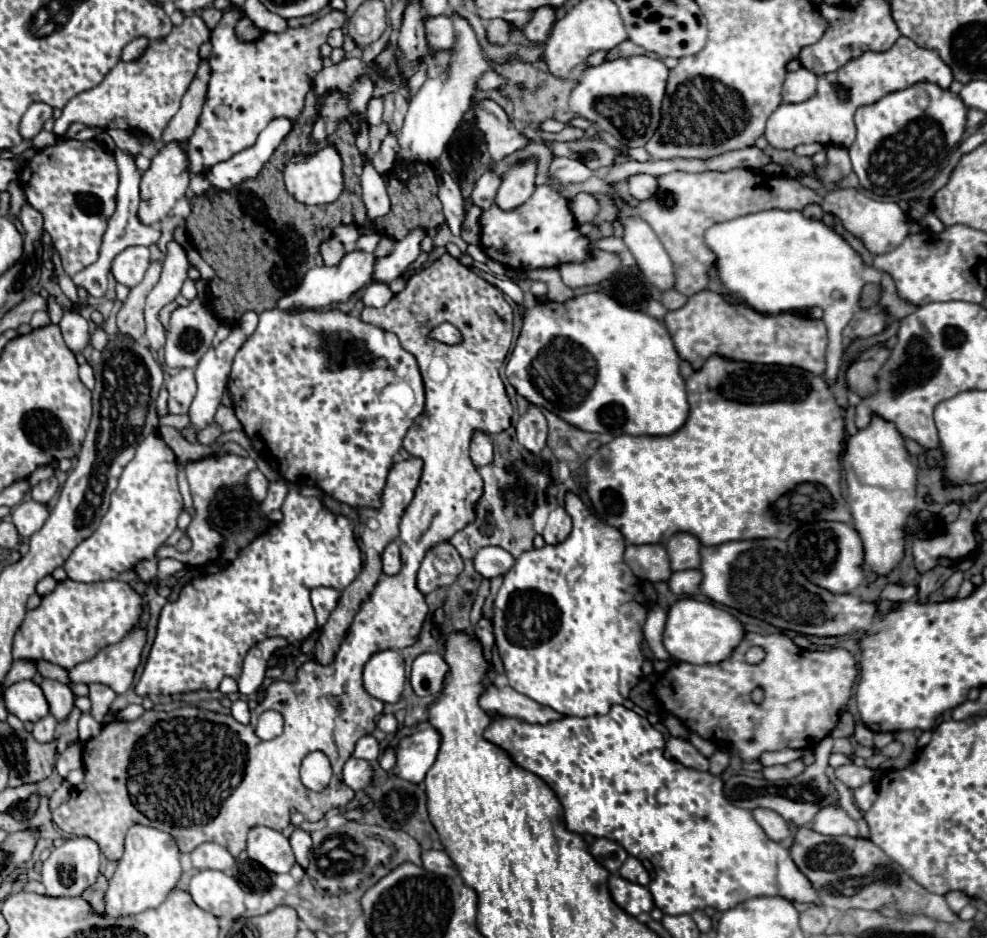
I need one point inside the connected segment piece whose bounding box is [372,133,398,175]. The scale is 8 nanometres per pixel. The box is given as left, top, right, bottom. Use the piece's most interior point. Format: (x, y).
(383, 161)

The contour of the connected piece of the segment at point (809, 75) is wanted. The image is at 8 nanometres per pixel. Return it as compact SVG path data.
M800 67L798 71L790 71L784 81L782 99L784 103L802 103L808 101L816 93L818 75L808 71L806 67Z

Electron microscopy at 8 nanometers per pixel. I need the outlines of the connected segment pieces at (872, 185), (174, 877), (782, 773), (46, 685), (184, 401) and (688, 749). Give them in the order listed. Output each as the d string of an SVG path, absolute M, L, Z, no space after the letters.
M922 81L860 107L854 121L858 133L848 151L862 189L882 197L896 197L934 179L948 151L962 139L966 105L958 95Z
M132 825L126 833L126 847L124 855L118 861L114 875L110 877L110 887L106 891L106 917L118 915L136 915L146 909L158 907L166 895L176 887L182 865L180 865L180 849L176 841L166 831L158 831L154 827Z
M798 759L798 761L792 761L788 765L776 765L776 767L764 767L760 773L764 775L764 779L768 781L778 781L778 779L792 779L796 775L800 775L804 771L804 763Z
M44 679L40 683L40 687L42 687L42 691L46 695L46 701L50 705L50 713L58 721L64 721L68 717L68 713L72 711L72 707L74 707L72 689L66 683L60 683L60 681L54 681L54 679Z
M180 369L174 377L170 377L170 381L166 383L166 389L170 393L170 399L168 399L170 413L186 413L196 395L194 369Z
M670 737L666 743L666 755L680 761L686 767L698 769L698 771L708 771L708 757L704 757L688 739L680 737Z

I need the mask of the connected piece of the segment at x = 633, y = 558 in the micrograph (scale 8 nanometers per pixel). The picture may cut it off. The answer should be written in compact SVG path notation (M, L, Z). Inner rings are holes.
M628 545L624 563L628 563L638 579L650 583L668 581L668 575L672 575L668 551L664 545Z

